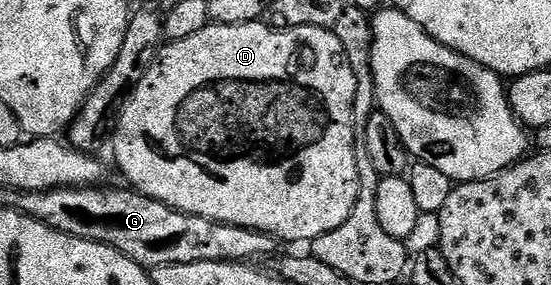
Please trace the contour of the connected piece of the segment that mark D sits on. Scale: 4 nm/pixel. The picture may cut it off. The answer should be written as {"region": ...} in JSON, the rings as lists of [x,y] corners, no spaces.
{"region":[[[264,22],[250,24],[208,23],[206,28],[197,30],[189,38],[181,38],[164,43],[155,57],[153,66],[137,82],[131,95],[123,103],[119,119],[113,125],[115,140],[115,160],[123,171],[134,191],[165,202],[165,206],[175,208],[190,216],[200,216],[216,220],[222,224],[245,226],[249,230],[264,232],[274,236],[280,242],[286,240],[304,240],[310,242],[321,234],[329,234],[349,218],[359,193],[359,175],[357,174],[357,120],[355,124],[355,95],[359,92],[359,80],[355,77],[352,57],[347,55],[345,46],[337,34],[317,26],[278,26],[270,28]]]}

